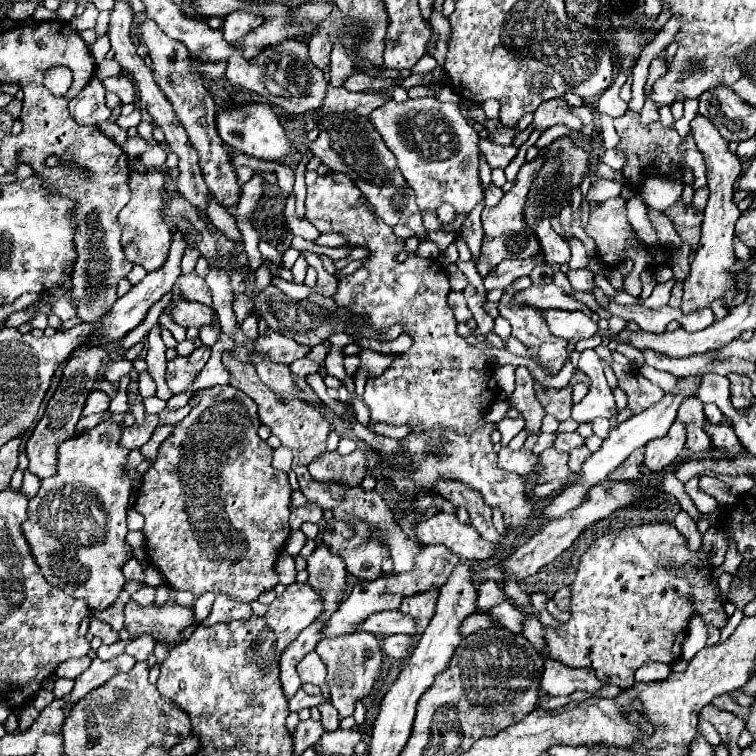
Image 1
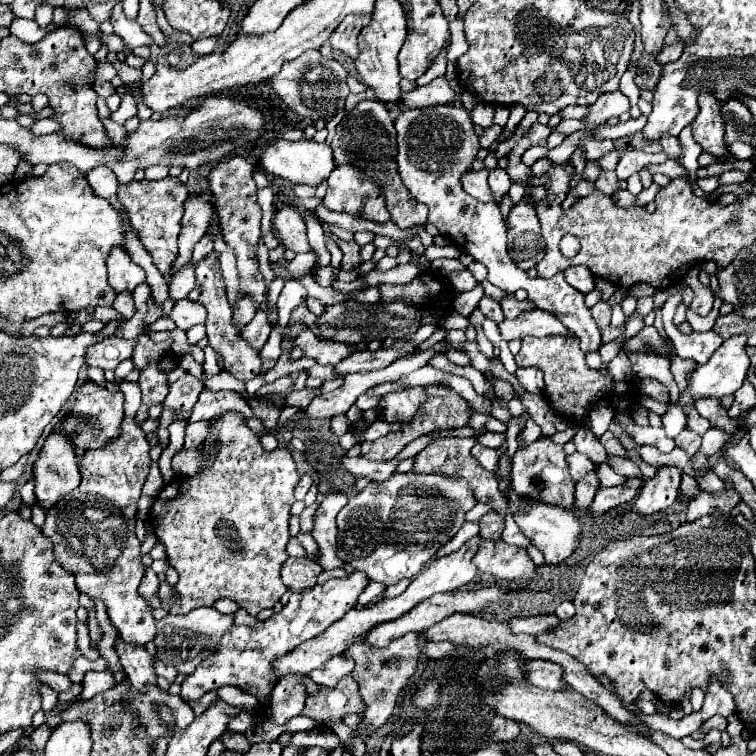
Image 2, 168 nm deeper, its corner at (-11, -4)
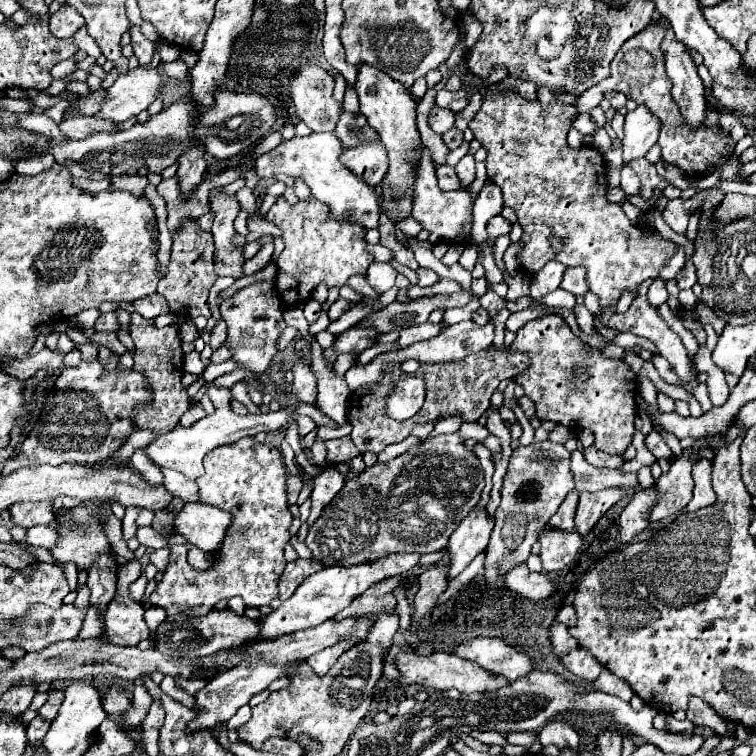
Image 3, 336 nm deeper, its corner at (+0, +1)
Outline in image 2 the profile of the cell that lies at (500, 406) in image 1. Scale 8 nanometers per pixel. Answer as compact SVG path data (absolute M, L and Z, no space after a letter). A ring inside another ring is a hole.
M483 433L479 437L479 443L483 443L485 447L491 447L491 449L501 447L503 441L505 441L505 435L501 435L501 433Z

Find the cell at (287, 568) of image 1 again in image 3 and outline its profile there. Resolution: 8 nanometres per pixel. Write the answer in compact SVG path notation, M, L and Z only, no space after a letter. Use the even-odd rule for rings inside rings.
M298 558L296 562L288 562L280 580L278 580L278 592L280 592L280 600L286 600L294 594L294 590L302 584L304 578L308 578L310 574L322 570L324 564L320 564L318 560L310 558L310 560L302 560Z

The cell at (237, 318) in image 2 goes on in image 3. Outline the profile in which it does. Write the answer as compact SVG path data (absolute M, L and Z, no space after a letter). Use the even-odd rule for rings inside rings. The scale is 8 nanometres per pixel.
M218 322L212 330L212 336L210 336L210 346L212 350L216 350L222 342L226 340L226 322Z

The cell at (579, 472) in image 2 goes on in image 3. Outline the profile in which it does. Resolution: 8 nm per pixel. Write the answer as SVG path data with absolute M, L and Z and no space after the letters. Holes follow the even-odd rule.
M574 450L570 456L570 468L574 474L576 490L578 492L596 492L612 486L636 486L636 474L624 474L620 470L606 470L606 468L594 468L590 466L580 450Z

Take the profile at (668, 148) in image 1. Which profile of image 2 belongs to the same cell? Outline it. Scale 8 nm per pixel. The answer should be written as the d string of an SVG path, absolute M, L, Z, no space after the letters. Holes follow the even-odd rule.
M732 169L720 174L720 185L731 185L731 183L745 183L751 176L748 173L743 173L739 169Z

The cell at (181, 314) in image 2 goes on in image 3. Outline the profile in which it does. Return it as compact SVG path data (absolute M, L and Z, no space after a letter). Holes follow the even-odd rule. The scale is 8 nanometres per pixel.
M152 294L144 300L136 300L136 312L140 312L144 318L156 318L160 314L170 314L170 308L168 308L168 302L164 300L164 296L160 294Z

